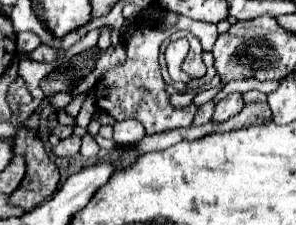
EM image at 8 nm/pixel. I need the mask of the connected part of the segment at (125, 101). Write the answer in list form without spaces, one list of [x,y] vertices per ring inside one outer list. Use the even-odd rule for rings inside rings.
[[[180,17],[178,24],[166,32],[160,32],[152,20],[148,22],[140,22],[138,30],[134,32],[134,36],[126,42],[126,54],[128,60],[122,68],[114,68],[110,72],[104,74],[100,86],[96,86],[96,104],[98,108],[106,110],[110,116],[114,116],[116,120],[126,120],[126,118],[136,118],[138,122],[146,124],[148,132],[160,132],[160,130],[174,130],[174,128],[184,128],[192,124],[194,114],[198,112],[196,106],[188,106],[182,110],[176,110],[170,106],[168,102],[168,94],[164,90],[164,80],[162,74],[158,74],[158,50],[160,44],[168,39],[170,34],[178,32],[178,30],[188,30],[194,36],[200,38],[202,42],[202,50],[212,50],[214,40],[218,36],[216,24],[210,22],[198,22],[186,17]]]

